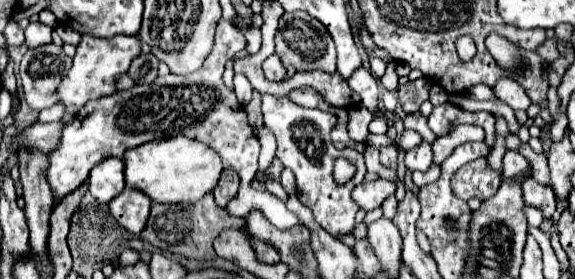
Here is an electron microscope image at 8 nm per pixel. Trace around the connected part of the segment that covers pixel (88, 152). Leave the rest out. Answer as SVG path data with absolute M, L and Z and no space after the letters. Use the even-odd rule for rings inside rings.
M226 19L218 21L214 47L206 57L204 65L190 75L166 75L158 77L150 85L136 85L128 91L118 91L112 97L102 97L100 101L88 101L84 109L62 129L58 147L48 153L46 179L54 195L64 197L86 181L90 169L108 157L122 157L126 149L138 147L154 139L168 139L172 135L186 135L190 139L206 143L210 149L220 153L222 165L232 167L240 177L240 189L228 201L226 211L234 217L246 217L250 209L260 209L266 213L268 221L280 229L288 231L298 225L298 217L290 212L285 202L271 193L254 193L250 181L258 171L260 143L254 139L252 127L246 121L244 107L240 105L234 91L224 87L222 71L228 59L236 57L246 49L246 37Z

